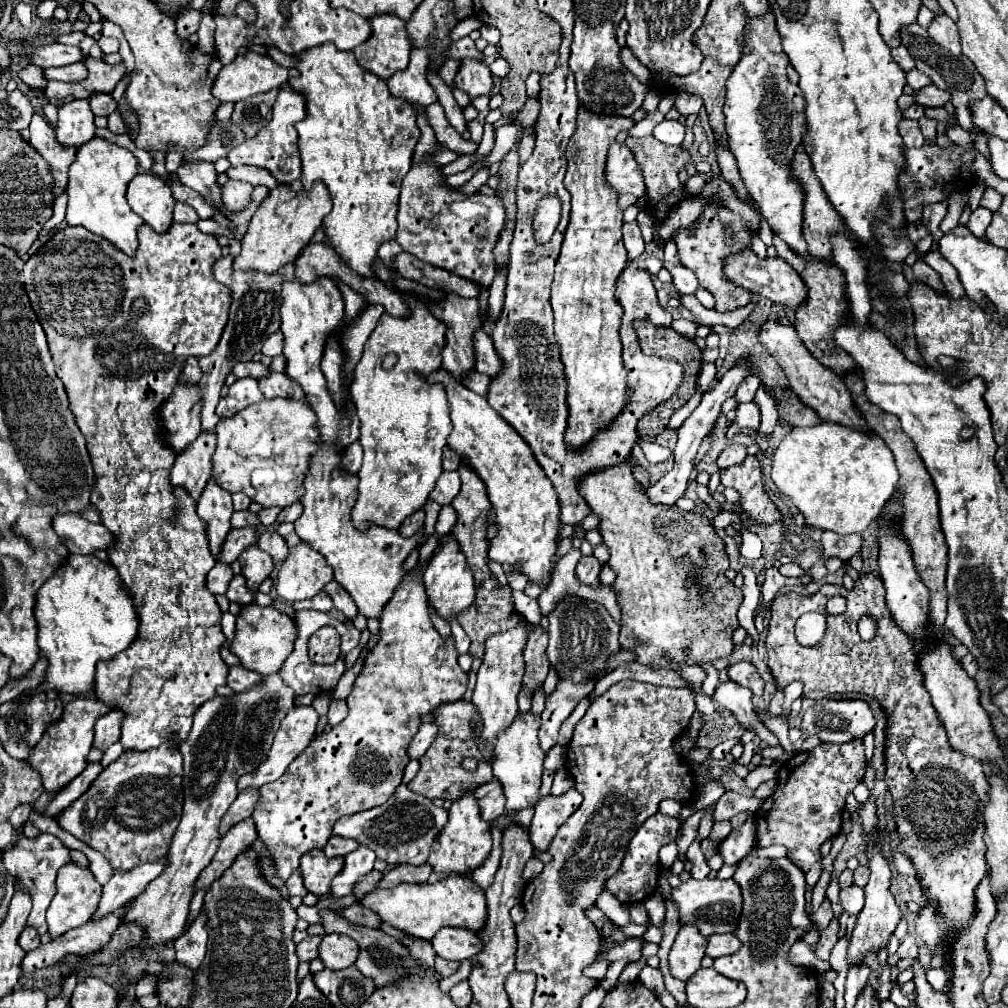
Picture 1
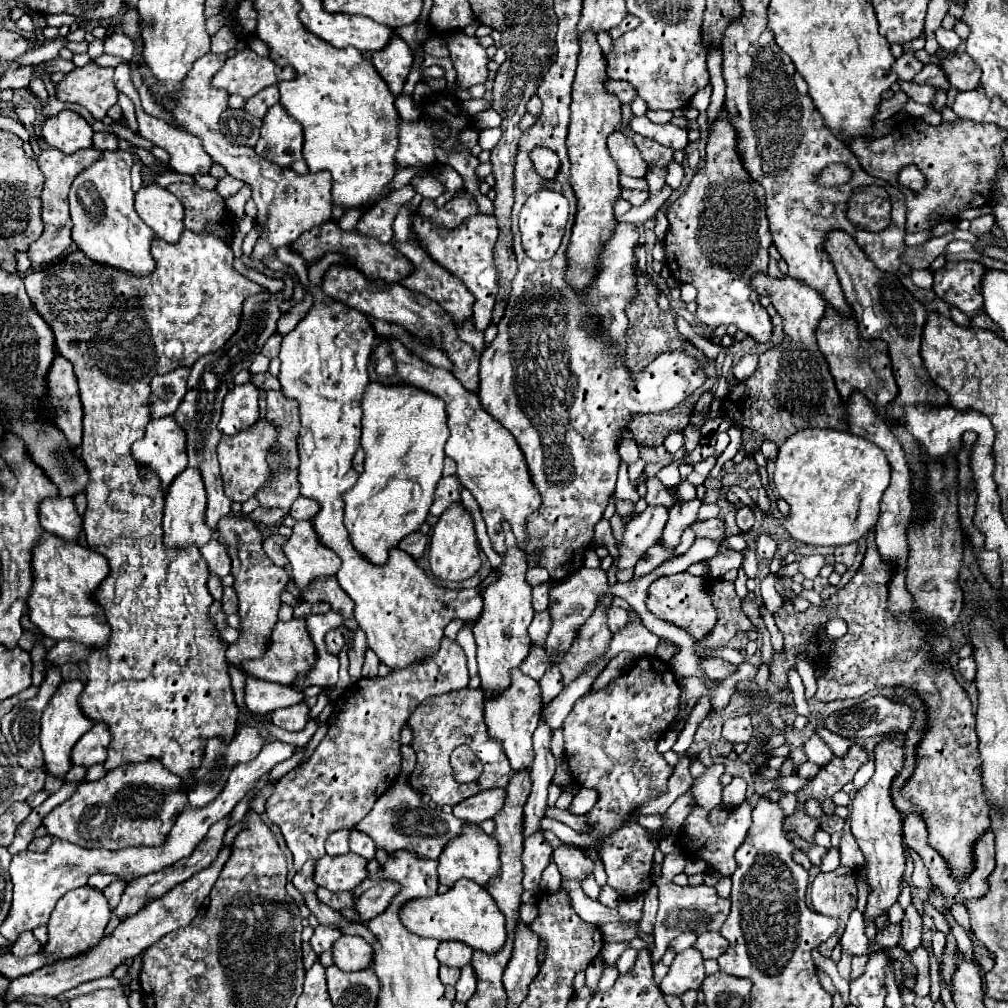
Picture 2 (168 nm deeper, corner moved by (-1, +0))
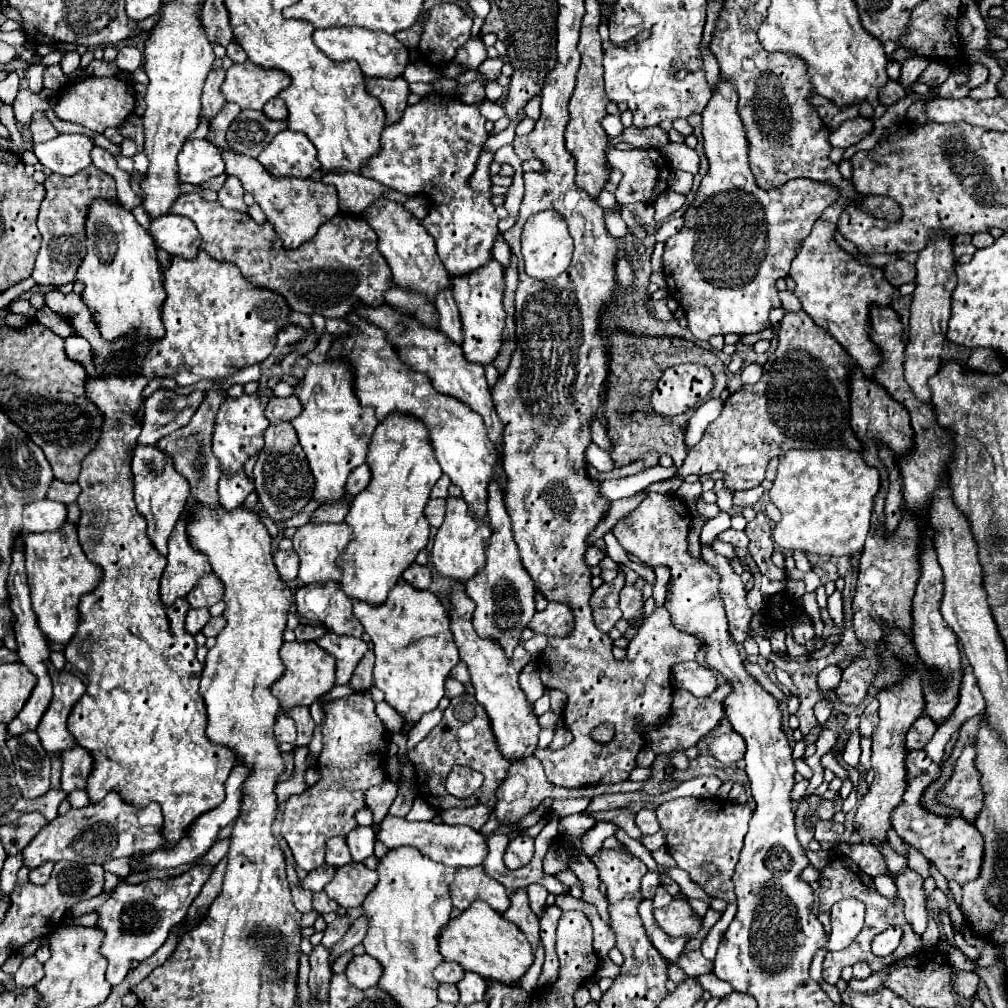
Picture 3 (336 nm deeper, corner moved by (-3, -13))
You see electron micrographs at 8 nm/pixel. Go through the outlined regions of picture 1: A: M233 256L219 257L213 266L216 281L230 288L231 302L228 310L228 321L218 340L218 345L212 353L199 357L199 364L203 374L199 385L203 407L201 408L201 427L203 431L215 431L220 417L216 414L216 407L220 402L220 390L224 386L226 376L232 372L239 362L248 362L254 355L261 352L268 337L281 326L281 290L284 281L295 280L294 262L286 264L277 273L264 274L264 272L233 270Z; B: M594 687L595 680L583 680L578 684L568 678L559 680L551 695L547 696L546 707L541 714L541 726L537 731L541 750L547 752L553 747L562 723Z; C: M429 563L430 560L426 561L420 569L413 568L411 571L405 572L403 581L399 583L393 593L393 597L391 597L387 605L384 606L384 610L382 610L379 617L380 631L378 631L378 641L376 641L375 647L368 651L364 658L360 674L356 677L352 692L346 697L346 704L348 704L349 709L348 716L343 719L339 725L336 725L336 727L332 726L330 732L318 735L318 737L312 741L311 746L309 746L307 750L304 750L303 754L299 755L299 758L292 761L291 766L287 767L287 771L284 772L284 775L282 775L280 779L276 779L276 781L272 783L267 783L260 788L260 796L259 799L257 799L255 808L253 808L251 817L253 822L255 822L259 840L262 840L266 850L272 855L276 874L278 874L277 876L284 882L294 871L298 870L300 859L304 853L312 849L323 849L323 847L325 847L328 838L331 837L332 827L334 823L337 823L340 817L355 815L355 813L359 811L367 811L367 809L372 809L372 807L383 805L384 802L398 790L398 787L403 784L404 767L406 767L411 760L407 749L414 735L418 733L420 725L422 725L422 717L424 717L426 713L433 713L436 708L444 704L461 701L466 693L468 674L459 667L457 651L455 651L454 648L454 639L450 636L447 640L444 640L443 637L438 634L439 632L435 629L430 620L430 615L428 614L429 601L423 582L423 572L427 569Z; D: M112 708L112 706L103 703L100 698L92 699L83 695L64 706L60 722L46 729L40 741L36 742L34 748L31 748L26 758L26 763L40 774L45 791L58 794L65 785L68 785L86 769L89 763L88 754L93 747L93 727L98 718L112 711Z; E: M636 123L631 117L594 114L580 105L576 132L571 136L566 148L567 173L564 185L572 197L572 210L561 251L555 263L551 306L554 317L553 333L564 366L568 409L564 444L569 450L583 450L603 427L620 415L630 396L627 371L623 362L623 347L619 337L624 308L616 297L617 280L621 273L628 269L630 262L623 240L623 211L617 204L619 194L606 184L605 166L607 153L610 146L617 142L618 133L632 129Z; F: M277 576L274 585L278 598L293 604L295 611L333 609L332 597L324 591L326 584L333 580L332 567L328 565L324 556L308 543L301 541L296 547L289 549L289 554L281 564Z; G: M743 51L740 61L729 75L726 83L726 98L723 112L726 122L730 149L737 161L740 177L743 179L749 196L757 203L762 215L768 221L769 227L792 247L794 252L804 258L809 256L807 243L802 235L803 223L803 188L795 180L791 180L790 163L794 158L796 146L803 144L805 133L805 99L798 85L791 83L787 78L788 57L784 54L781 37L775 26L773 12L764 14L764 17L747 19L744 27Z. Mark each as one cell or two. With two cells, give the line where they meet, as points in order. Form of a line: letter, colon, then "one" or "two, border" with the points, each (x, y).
A: one
B: one
C: one
D: one
E: one
F: two, border (323, 590), (320, 590), (310, 598), (302, 599), (293, 604)
G: one

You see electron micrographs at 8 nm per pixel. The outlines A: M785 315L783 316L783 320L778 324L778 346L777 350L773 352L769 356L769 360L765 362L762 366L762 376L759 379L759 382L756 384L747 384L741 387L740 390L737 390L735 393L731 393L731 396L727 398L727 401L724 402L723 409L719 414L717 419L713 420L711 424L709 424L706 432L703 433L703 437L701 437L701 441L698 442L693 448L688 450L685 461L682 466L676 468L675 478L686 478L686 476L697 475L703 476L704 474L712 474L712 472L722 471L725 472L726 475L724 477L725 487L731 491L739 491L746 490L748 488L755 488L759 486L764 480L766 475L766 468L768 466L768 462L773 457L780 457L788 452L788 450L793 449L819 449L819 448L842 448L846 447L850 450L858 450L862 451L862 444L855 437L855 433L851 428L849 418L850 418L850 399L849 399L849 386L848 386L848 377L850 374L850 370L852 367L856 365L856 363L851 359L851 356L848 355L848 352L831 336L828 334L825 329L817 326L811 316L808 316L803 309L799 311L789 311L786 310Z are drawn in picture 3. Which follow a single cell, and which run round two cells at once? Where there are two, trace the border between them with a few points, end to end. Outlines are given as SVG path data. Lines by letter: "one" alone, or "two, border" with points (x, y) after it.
A: one

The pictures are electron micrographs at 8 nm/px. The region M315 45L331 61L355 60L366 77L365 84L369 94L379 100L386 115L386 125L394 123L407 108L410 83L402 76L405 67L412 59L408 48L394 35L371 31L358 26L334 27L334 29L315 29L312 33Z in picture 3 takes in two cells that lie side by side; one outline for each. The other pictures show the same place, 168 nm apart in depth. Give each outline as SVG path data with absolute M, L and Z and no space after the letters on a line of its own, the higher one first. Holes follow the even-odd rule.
M358 26L315 29L312 33L312 40L331 61L355 60L364 77L396 78L396 76L403 75L405 67L412 59L408 48L394 35L366 30Z
M400 75L396 78L366 77L365 84L369 94L379 100L386 115L386 125L394 123L407 108L410 83Z

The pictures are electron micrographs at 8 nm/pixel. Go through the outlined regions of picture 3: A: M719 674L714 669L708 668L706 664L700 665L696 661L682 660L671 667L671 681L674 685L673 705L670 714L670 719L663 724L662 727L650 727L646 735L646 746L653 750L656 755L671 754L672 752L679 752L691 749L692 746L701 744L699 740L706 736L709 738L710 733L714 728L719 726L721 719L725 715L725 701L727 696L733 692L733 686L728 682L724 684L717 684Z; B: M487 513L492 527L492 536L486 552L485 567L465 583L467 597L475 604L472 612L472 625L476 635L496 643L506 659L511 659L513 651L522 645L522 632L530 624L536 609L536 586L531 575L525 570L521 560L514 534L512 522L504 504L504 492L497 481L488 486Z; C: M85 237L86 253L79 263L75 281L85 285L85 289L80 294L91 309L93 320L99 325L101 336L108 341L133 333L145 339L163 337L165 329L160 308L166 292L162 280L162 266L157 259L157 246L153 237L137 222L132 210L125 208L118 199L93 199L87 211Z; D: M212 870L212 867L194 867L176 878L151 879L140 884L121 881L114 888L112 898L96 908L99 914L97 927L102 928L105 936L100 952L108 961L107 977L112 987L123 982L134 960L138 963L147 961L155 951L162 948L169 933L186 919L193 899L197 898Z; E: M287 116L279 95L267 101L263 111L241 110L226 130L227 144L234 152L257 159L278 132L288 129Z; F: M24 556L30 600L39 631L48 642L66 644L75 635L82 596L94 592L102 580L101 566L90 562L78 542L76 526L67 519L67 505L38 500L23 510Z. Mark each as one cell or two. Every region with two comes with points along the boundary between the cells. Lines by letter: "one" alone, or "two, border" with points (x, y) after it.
A: two, border (720, 685), (706, 696), (694, 695), (683, 688), (674, 689)
B: one
C: one
D: one
E: two, border (262, 111), (268, 119), (285, 120)
F: two, border (68, 521), (57, 531), (27, 532), (25, 534)

